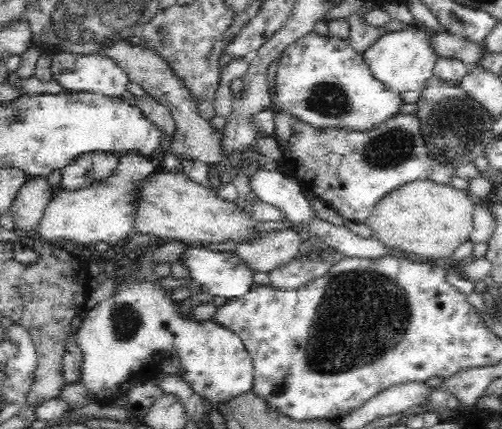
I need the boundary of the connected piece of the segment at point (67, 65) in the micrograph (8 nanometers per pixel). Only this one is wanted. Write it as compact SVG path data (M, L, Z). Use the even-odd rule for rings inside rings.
M54 53L50 65L51 79L66 92L84 92L102 94L108 97L121 96L129 83L126 72L112 61L112 58L102 54L72 54Z

